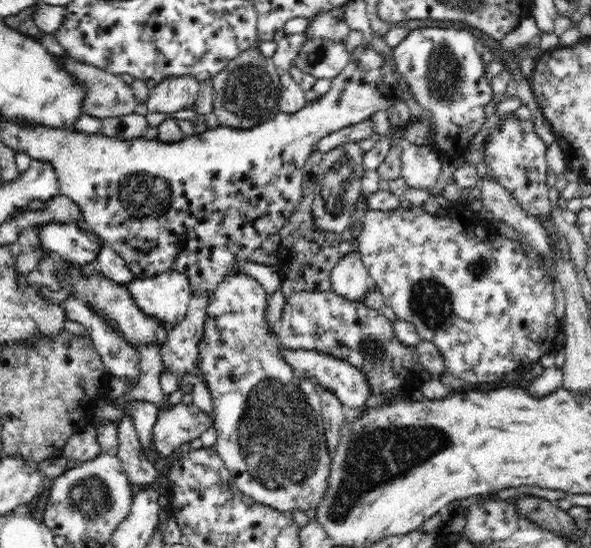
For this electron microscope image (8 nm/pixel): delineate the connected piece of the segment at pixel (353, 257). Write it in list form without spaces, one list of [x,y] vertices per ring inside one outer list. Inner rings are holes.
[[[359,250],[343,255],[333,267],[331,289],[346,299],[358,301],[375,281],[369,276]]]

